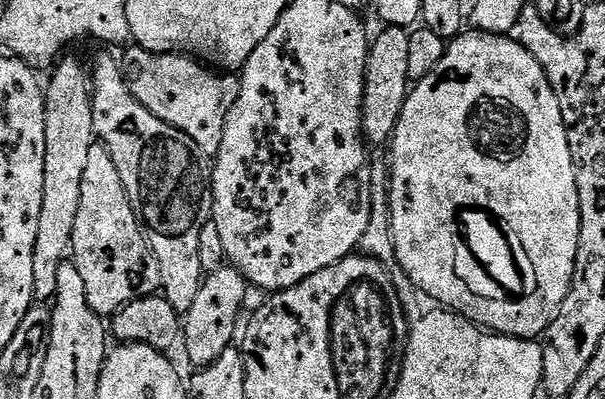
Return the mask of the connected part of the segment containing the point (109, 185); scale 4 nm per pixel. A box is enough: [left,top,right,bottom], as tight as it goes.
[71,143,161,319]

